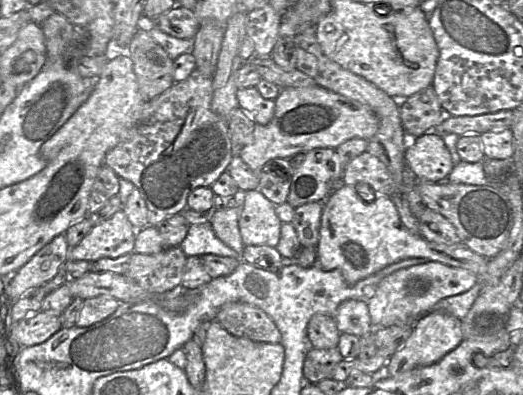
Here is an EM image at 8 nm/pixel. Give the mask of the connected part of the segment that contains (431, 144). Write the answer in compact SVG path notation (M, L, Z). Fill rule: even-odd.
M435 130L410 139L405 150L408 170L418 181L446 181L454 167L452 156L440 133Z

